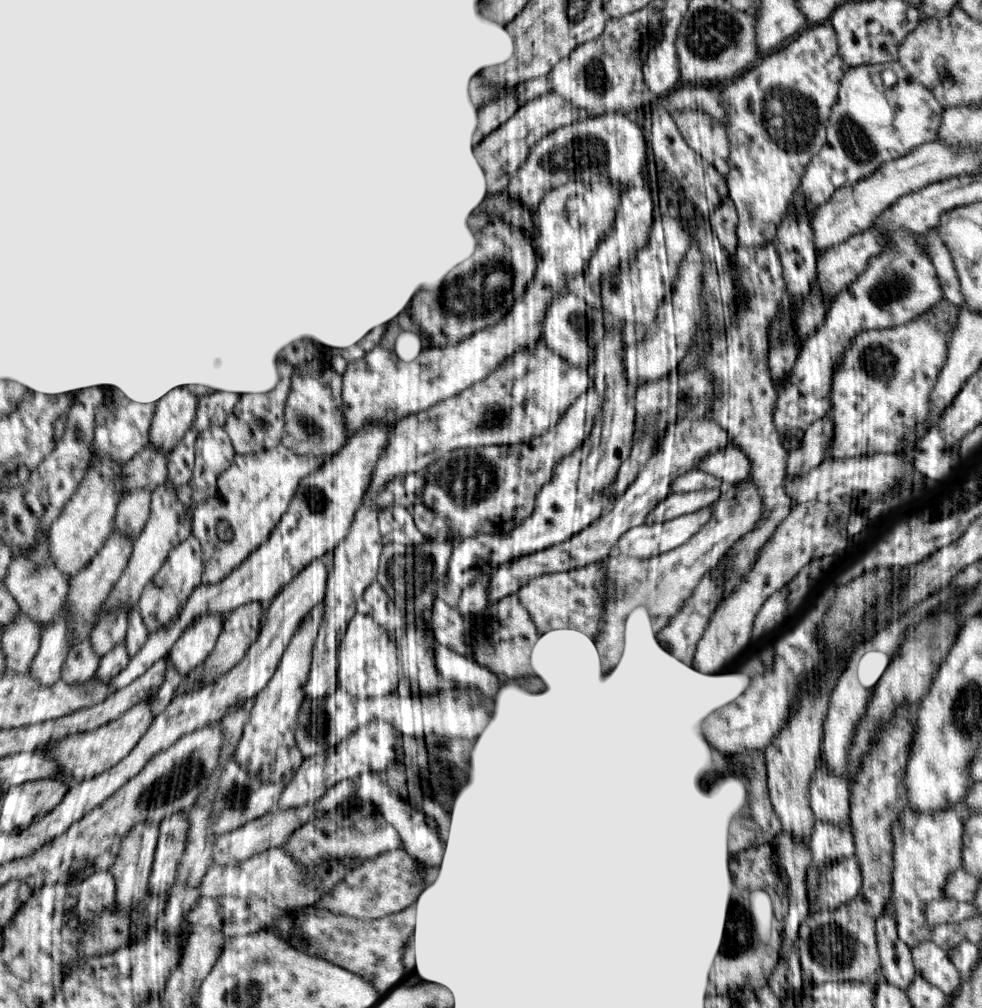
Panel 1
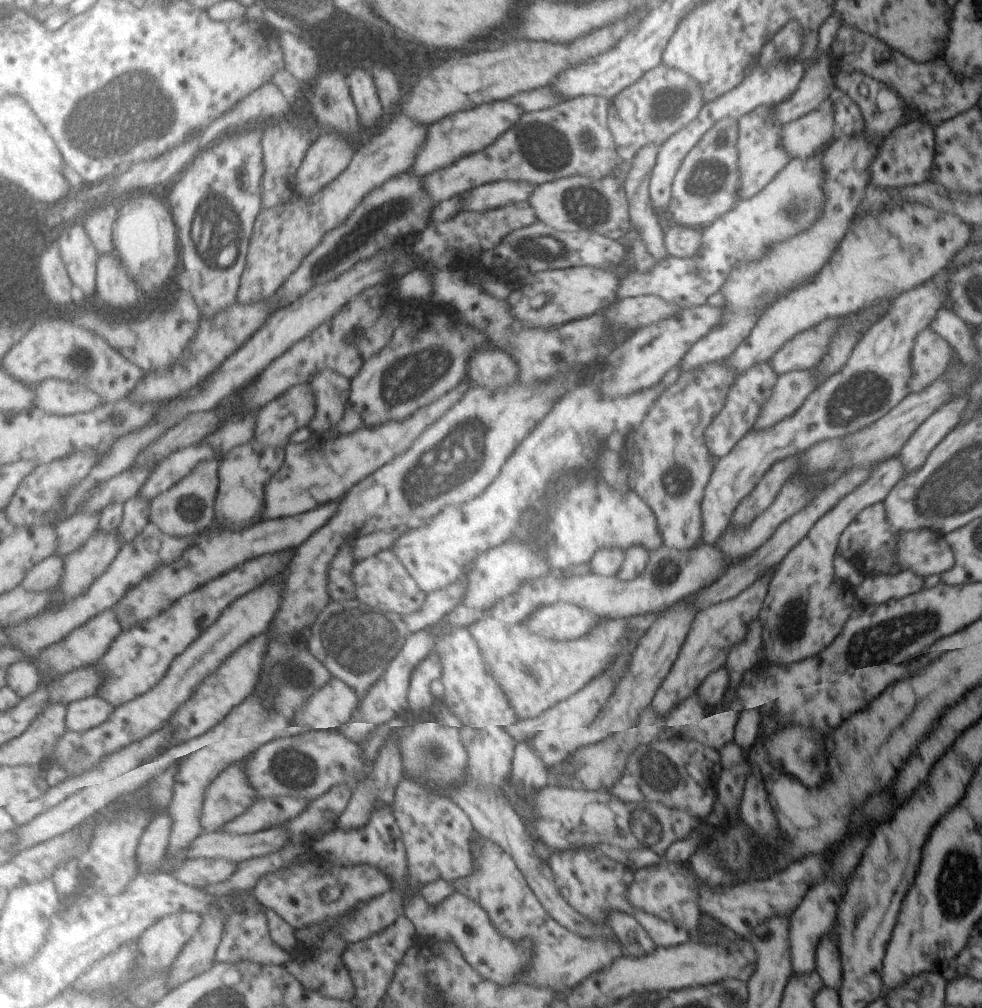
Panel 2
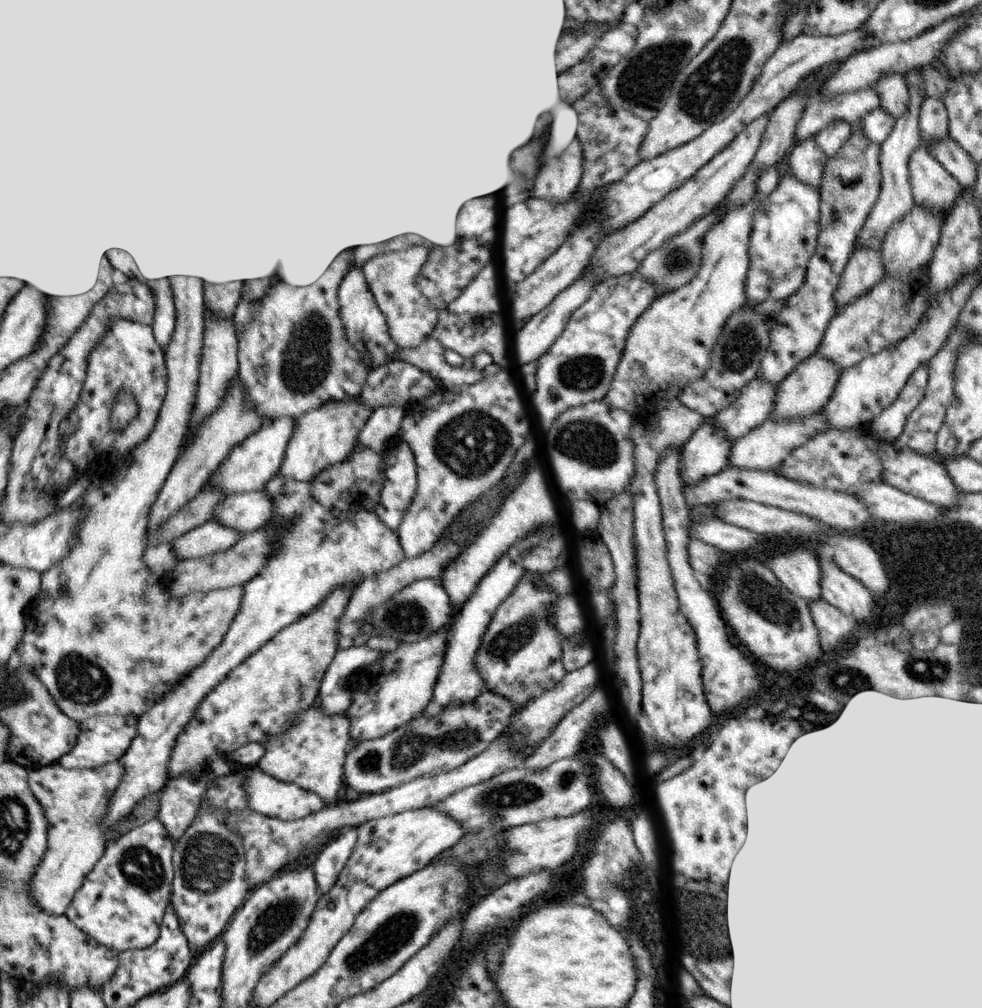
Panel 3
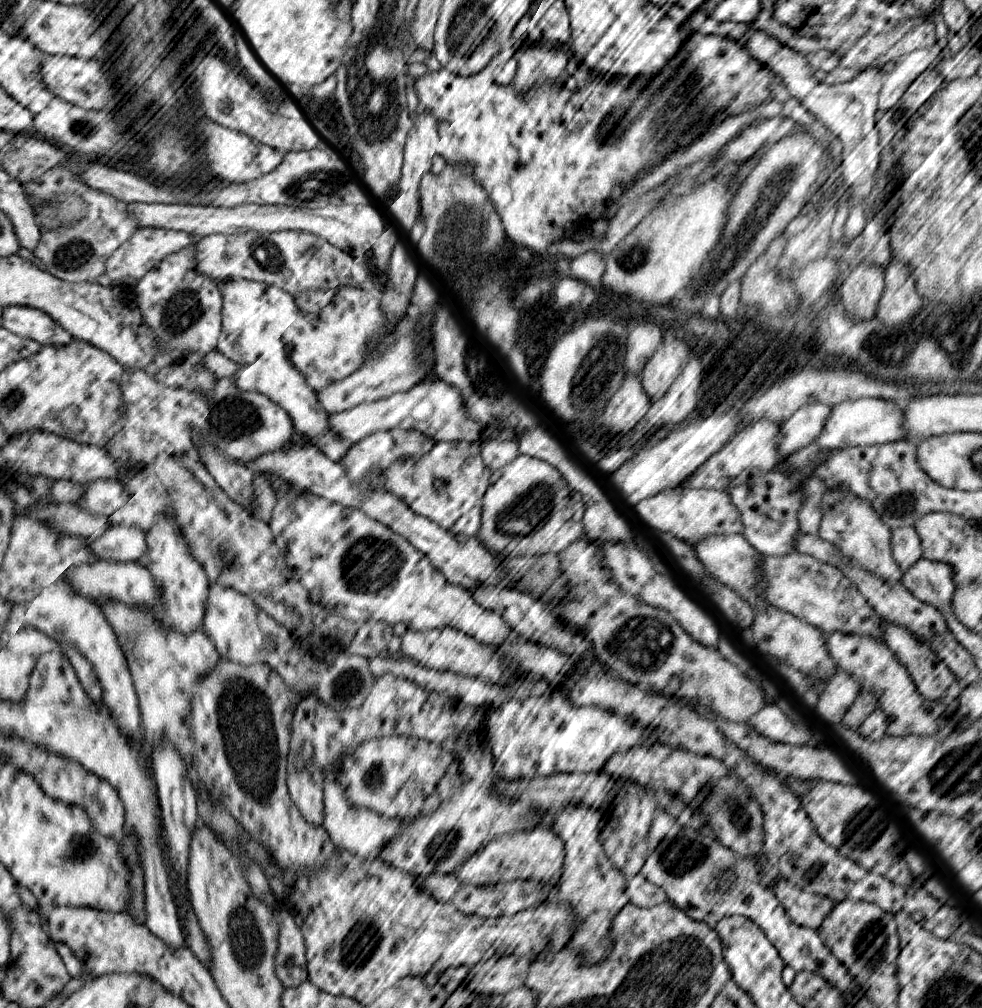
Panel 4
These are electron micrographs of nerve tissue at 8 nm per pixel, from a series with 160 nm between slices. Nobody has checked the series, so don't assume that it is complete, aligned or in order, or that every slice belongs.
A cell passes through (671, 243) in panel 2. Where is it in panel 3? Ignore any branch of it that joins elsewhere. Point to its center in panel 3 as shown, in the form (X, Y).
(285, 800)

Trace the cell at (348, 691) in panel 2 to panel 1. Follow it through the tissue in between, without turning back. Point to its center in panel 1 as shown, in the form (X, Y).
(367, 661)

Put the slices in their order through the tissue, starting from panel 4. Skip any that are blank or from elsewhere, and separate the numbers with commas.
4, 3, 1, 2

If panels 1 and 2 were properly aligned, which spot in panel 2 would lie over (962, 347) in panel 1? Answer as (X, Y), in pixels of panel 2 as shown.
(906, 452)

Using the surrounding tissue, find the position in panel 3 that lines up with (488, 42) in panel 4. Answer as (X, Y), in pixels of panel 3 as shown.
(702, 895)

